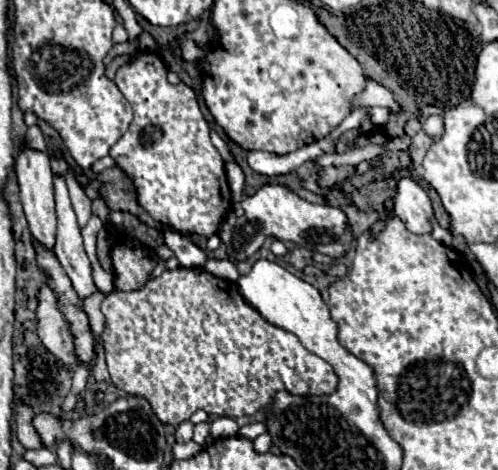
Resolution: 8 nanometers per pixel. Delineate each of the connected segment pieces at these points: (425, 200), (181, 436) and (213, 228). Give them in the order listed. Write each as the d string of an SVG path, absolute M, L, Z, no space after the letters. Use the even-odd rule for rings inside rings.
M402 178L394 194L394 216L398 216L406 228L414 234L426 234L432 230L430 214L432 204L428 194L410 178Z
M182 422L176 426L176 442L190 442L192 440L192 428L194 424L192 422Z
M143 51L130 64L118 68L114 82L130 102L134 120L128 132L112 146L110 156L114 158L116 166L132 180L138 204L152 216L154 222L160 222L162 226L174 228L182 234L200 234L208 238L210 234L218 234L220 222L232 202L224 160L210 140L210 128L200 112L194 90L182 82L170 84L167 74L168 68L160 56L149 51Z

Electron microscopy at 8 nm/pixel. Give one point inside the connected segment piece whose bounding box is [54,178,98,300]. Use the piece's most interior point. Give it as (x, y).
(69, 249)

